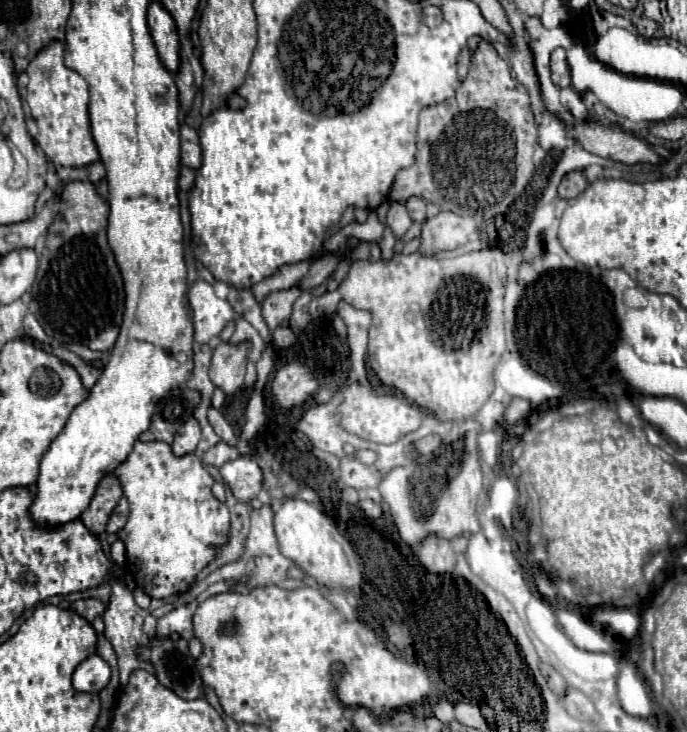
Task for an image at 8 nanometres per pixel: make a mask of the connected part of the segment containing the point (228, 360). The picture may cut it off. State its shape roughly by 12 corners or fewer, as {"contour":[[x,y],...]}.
{"contour":[[218,343],[210,381],[226,395],[244,385],[250,345]]}

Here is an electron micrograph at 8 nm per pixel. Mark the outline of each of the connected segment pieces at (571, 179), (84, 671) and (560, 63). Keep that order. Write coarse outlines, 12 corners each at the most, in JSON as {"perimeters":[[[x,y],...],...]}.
{"perimeters":[[[570,171],[558,187],[562,199],[572,199],[588,187],[584,171]],[[92,655],[76,667],[72,685],[98,693],[108,685],[110,665]],[[556,49],[550,57],[552,81],[570,87],[566,51]]]}

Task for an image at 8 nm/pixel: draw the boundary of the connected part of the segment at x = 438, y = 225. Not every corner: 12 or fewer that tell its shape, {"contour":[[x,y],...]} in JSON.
{"contour":[[452,211],[426,219],[422,255],[464,245],[476,219]]}

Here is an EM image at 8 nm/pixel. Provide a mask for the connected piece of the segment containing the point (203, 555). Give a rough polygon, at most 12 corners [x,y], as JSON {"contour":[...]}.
{"contour":[[136,441],[114,473],[136,585],[188,591],[230,541],[196,455]]}

